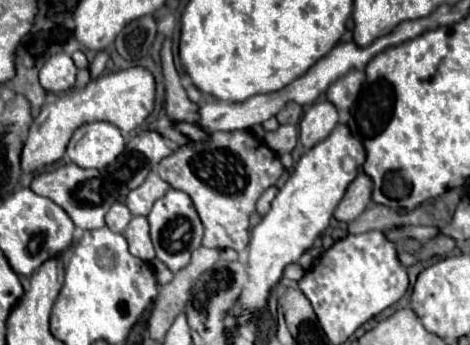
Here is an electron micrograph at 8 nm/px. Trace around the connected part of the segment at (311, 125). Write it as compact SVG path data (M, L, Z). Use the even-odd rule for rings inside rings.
M331 101L313 103L311 107L307 107L299 123L299 141L305 145L305 149L311 149L335 129L337 121L339 121L339 115Z

